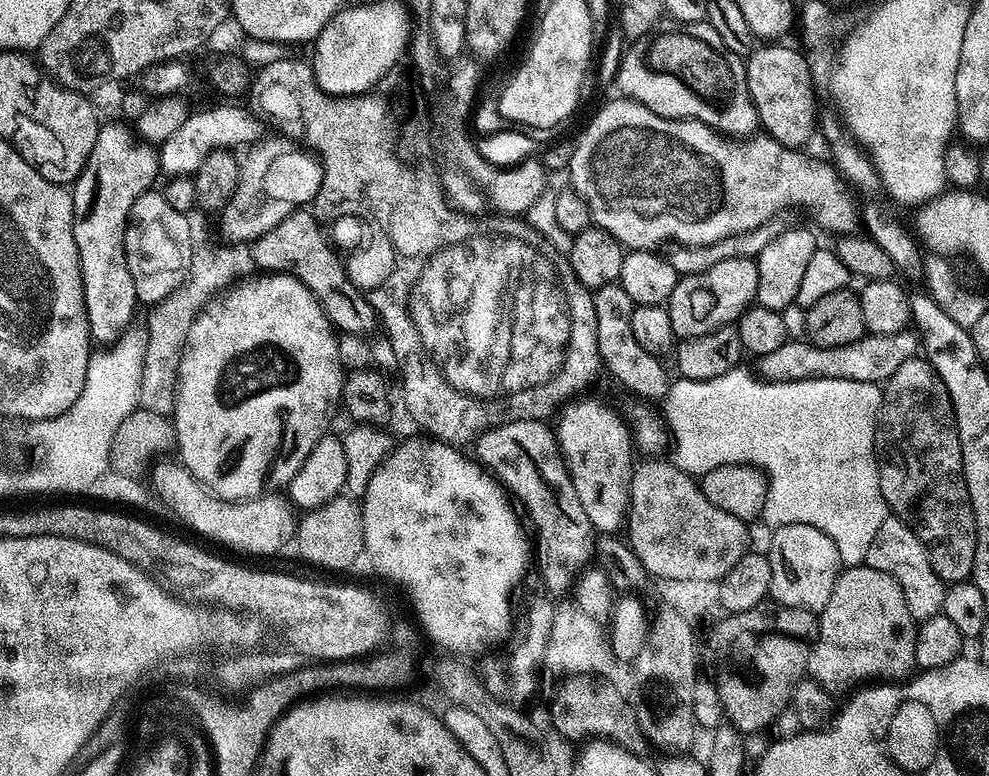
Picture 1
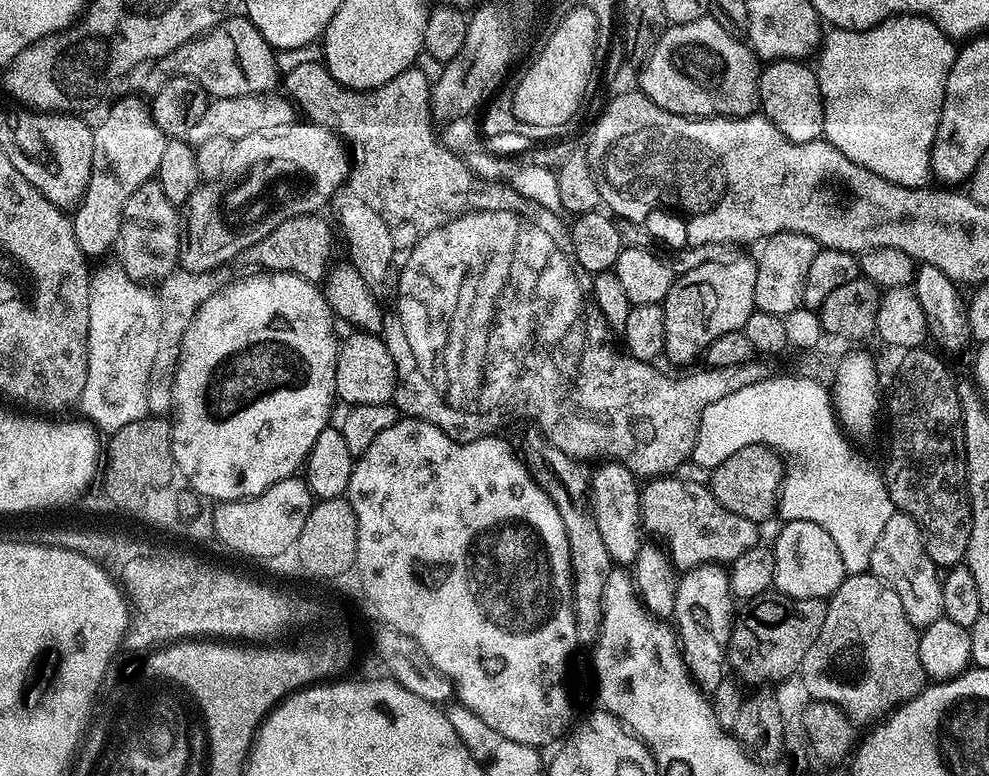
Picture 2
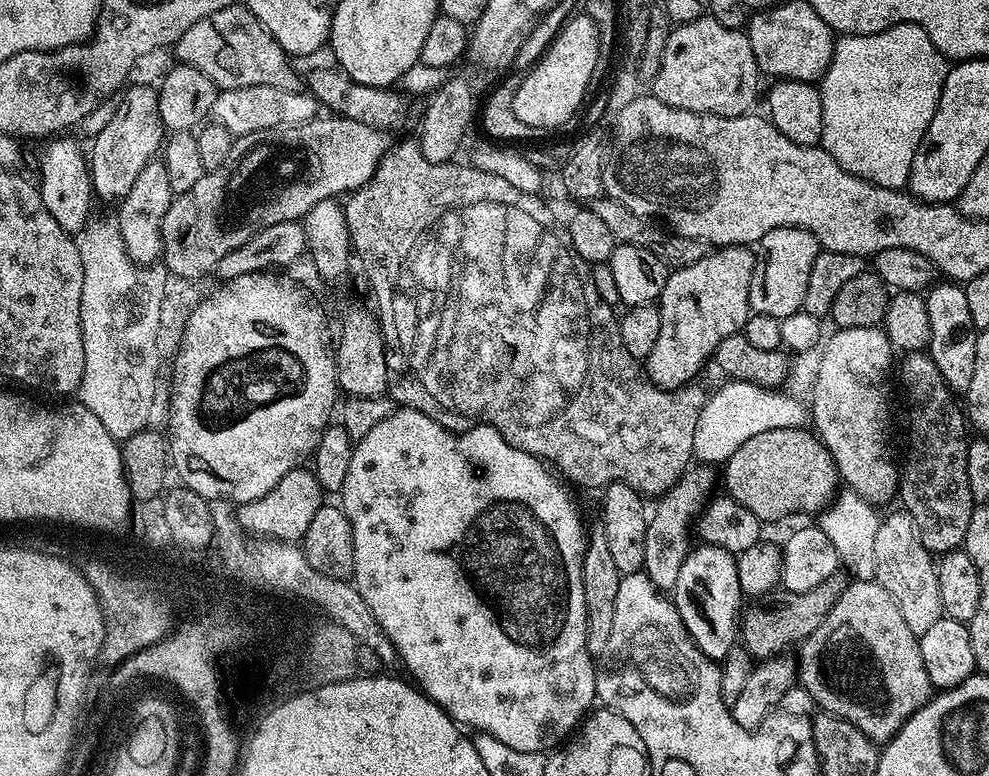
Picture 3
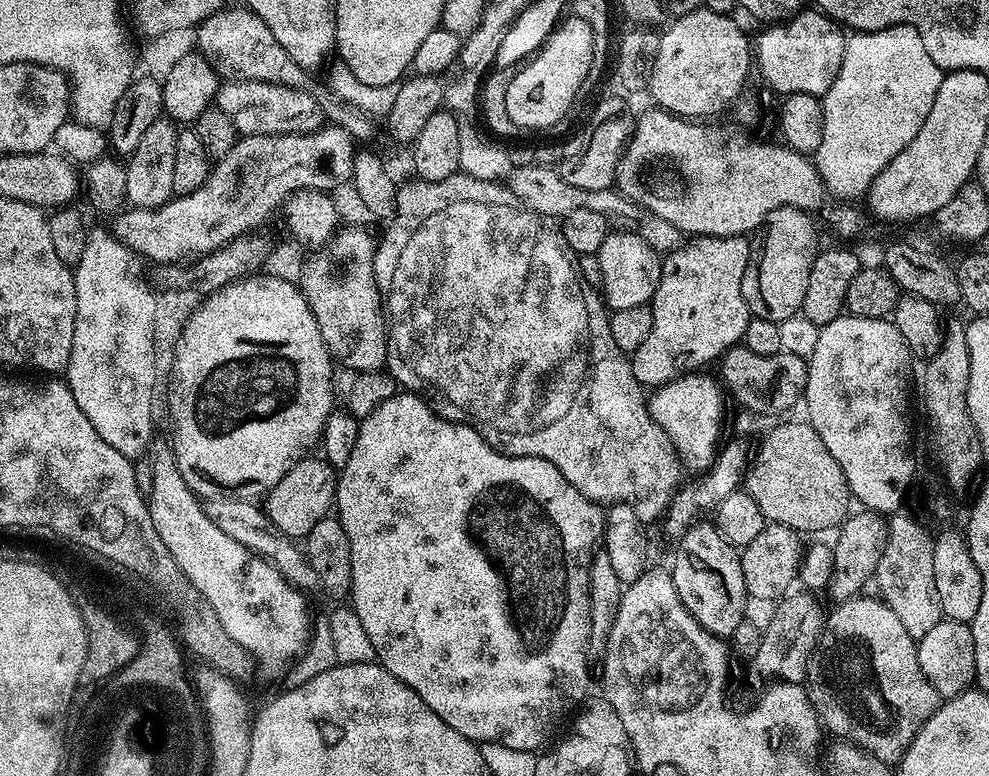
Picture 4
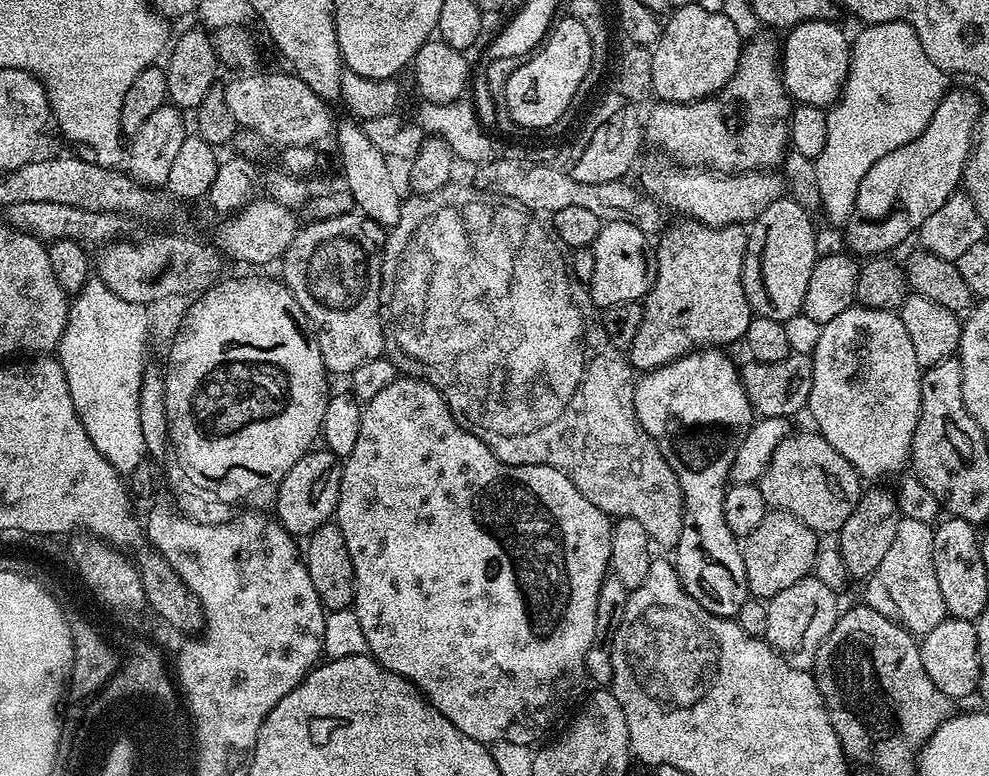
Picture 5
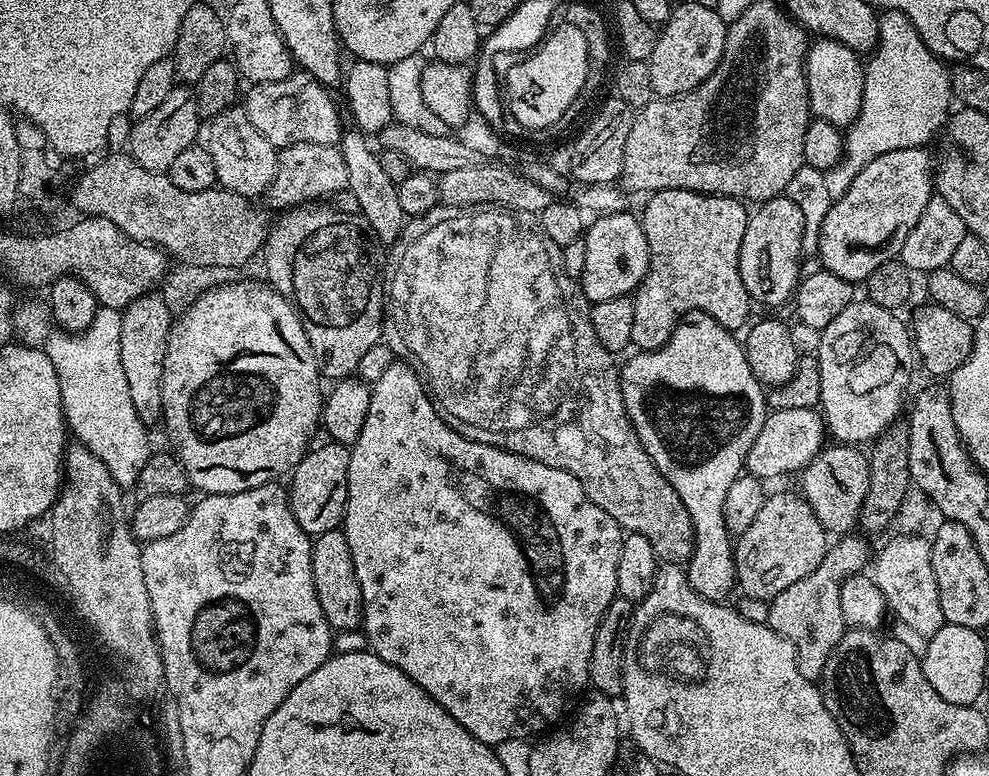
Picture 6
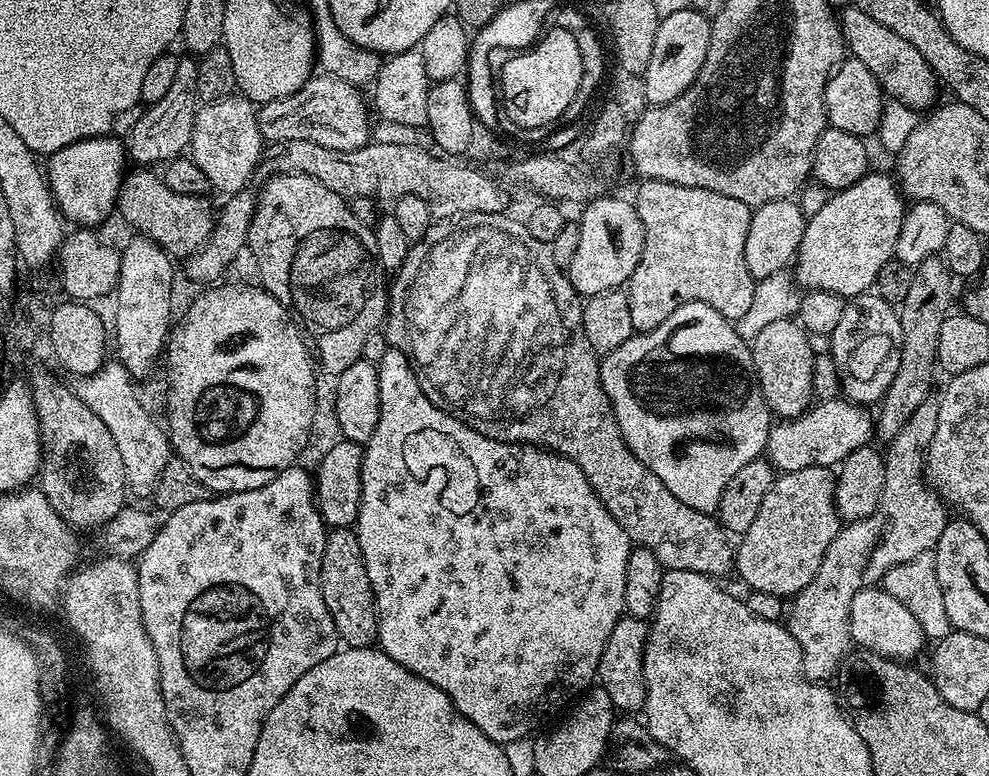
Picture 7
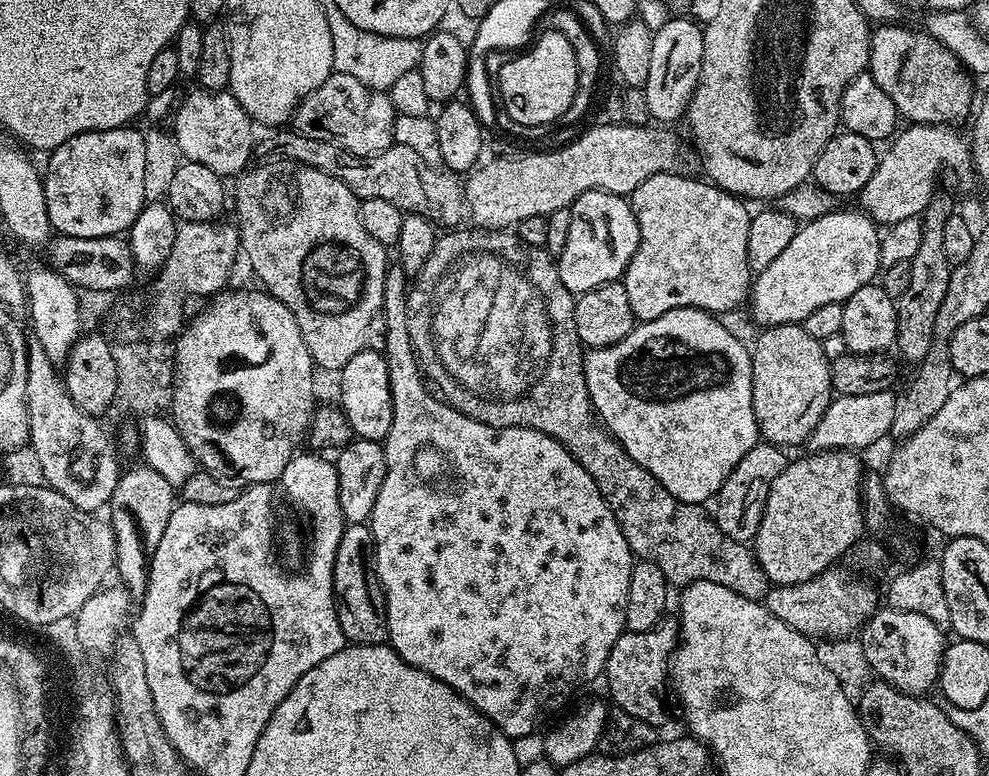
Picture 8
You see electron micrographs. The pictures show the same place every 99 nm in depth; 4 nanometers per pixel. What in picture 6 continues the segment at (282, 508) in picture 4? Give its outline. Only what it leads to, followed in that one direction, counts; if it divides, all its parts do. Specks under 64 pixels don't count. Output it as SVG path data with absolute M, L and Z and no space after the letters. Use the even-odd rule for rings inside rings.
M324 442L321 448L313 447L304 453L290 473L292 485L287 485L288 504L292 507L298 526L315 538L324 532L340 528L346 498L348 497L348 467L350 451L345 445L335 442Z

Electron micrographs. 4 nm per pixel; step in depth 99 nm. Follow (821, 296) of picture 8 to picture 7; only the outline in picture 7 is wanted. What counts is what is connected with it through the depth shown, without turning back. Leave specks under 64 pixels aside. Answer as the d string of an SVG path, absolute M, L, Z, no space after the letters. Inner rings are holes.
M869 171L854 186L843 188L840 192L832 192L829 200L807 217L802 234L800 248L794 257L794 280L801 289L817 292L826 290L830 294L838 294L845 298L867 293L875 285L878 270L886 266L896 254L898 230L902 230L902 222L906 211L906 200L895 179L884 172Z

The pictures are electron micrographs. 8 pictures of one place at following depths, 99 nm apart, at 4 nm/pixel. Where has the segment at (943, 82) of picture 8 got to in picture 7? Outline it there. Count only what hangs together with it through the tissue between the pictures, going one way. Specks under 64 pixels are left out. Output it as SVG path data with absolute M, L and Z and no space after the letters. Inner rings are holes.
M848 6L844 13L841 11L838 23L840 33L844 36L845 49L855 60L862 62L862 66L866 66L870 74L874 74L880 87L893 101L917 110L931 109L937 103L937 78L931 66L922 58L922 54L918 54L918 50L914 50L914 46L910 46L906 38L898 38L894 30L886 30L882 22L874 22L870 14L862 14L862 10L858 10L855 6Z

